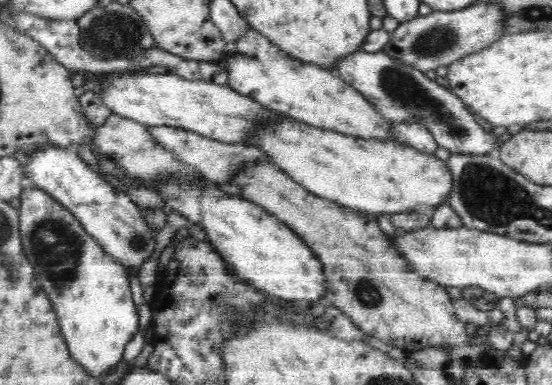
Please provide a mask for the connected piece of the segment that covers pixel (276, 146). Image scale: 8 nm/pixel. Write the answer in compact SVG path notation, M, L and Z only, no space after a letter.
M286 117L275 128L251 136L250 146L263 151L269 163L283 170L309 192L347 208L377 214L431 210L449 200L452 176L447 163L397 141L365 140L319 129Z

